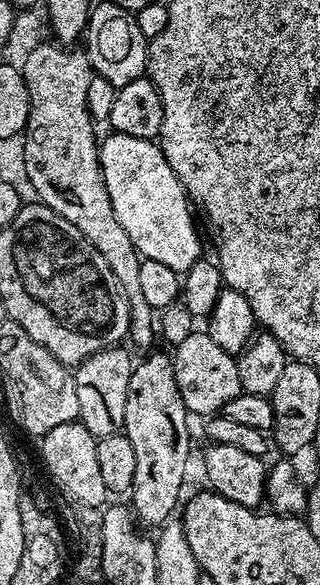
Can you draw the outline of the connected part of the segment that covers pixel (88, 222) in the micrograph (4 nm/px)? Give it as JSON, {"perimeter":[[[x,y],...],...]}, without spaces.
{"perimeter":[[[41,43],[32,51],[32,55],[25,60],[22,68],[22,78],[28,87],[28,123],[24,134],[24,156],[25,170],[28,171],[28,178],[36,189],[38,201],[46,205],[56,215],[68,219],[100,255],[104,255],[104,263],[112,267],[112,275],[116,275],[118,285],[126,297],[130,308],[130,331],[129,340],[135,341],[140,348],[149,350],[156,341],[156,311],[148,307],[144,295],[140,292],[140,263],[143,258],[139,257],[132,239],[120,227],[120,219],[116,219],[116,211],[112,211],[112,199],[108,199],[108,187],[104,187],[102,168],[98,162],[99,138],[94,138],[94,121],[90,118],[90,77],[92,70],[90,60],[86,58],[85,52],[78,47],[67,47],[61,43]]]}

